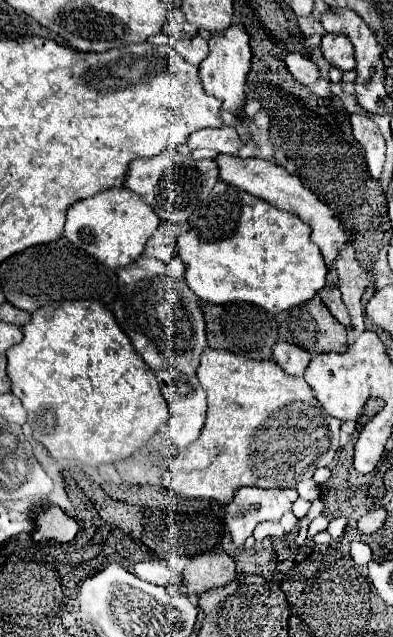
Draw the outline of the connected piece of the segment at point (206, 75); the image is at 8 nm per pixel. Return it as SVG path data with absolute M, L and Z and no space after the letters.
M230 24L228 28L224 28L222 32L212 32L210 38L210 52L206 56L206 60L200 64L200 80L204 84L204 90L212 96L216 96L222 102L222 108L232 112L232 114L240 114L240 110L244 108L244 88L246 88L246 76L250 72L250 46L248 46L250 36L246 34L242 24Z

